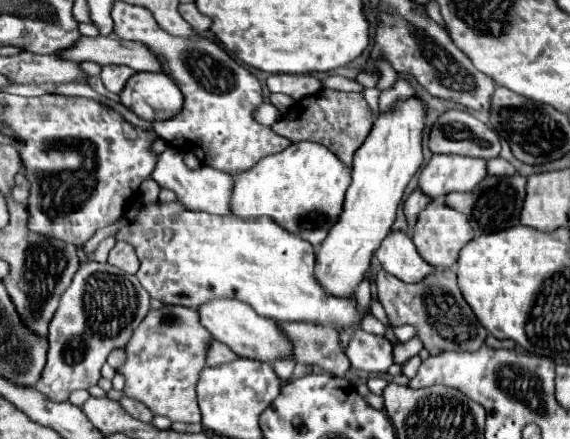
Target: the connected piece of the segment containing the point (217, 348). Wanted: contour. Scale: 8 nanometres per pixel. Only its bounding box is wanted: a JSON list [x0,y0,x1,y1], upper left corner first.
[208,341,238,367]

